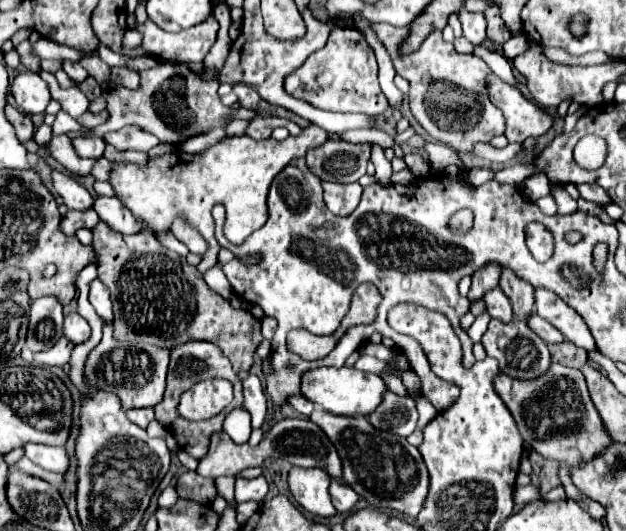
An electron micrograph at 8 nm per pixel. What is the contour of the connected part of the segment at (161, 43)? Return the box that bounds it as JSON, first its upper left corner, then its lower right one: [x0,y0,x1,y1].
[136,16,218,62]

